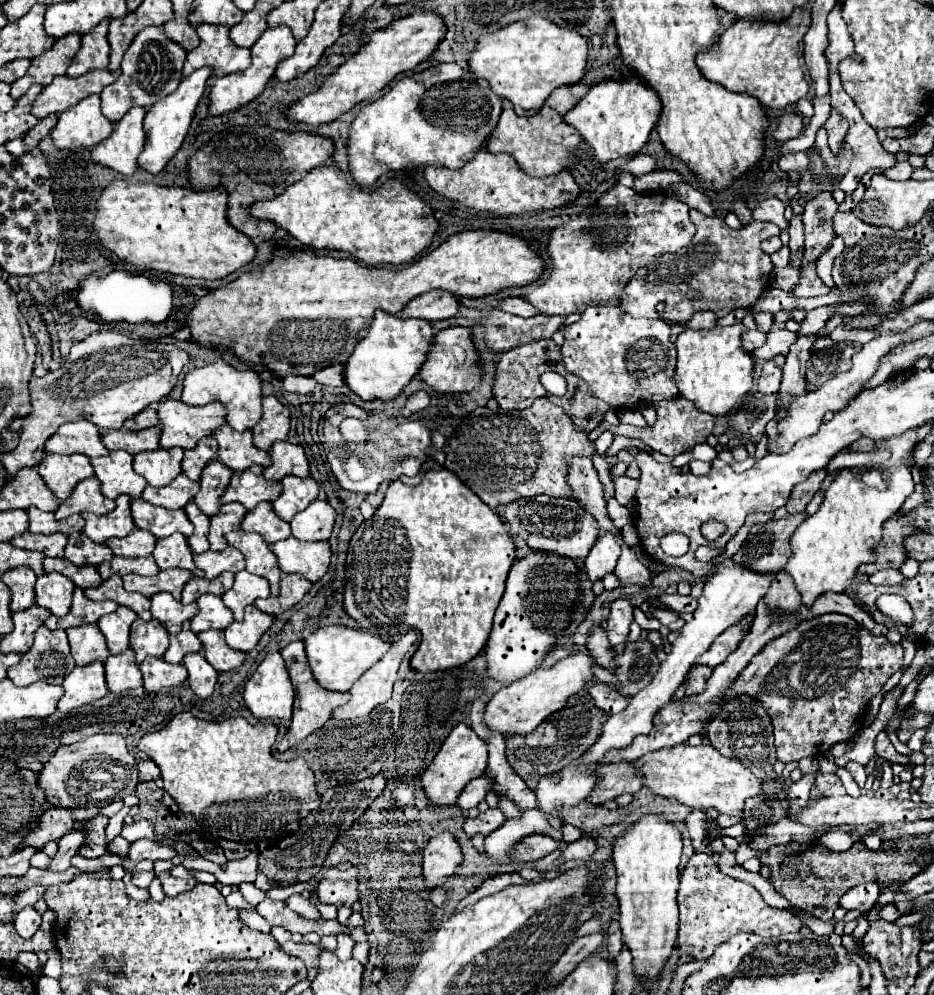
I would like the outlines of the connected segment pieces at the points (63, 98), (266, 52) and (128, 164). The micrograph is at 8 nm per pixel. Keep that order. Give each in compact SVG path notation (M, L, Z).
M97 69L89 71L79 77L69 77L69 75L59 75L53 79L51 85L43 87L39 97L33 103L31 113L39 119L51 113L61 113L81 99L85 99L91 93L101 93L103 87L113 83L119 77L119 71L109 71L109 69Z
M277 25L277 27L265 29L263 35L257 39L257 43L251 47L251 57L253 57L251 67L247 67L245 71L235 71L235 73L229 73L223 77L215 77L215 81L211 85L211 93L209 93L209 113L223 115L223 113L235 111L237 107L255 99L263 91L265 83L273 77L277 63L291 57L295 53L295 47L297 47L297 41L295 41L293 33L289 31L289 27Z
M131 107L125 117L115 123L115 131L91 149L93 161L119 171L121 175L133 175L139 167L137 157L145 145L143 117L143 107Z

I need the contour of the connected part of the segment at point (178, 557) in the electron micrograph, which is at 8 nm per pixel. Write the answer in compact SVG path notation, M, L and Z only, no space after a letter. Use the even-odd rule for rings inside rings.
M173 533L169 537L157 539L153 559L161 569L181 567L181 569L189 569L195 577L203 575L203 571L199 567L195 567L193 553L191 553L191 549L187 545L185 535L181 535L181 533Z

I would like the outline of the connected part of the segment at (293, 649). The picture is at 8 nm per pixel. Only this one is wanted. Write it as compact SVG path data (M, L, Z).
M303 641L289 643L285 649L281 649L281 657L285 659L285 665L287 665L287 671L289 671L289 677L291 677L291 683L293 683L293 687L297 691L295 693L295 707L293 707L291 727L289 727L287 735L283 737L283 741L277 745L279 751L287 751L287 749L299 745L307 735L311 735L319 727L323 727L331 719L331 711L335 707L339 707L339 705L343 705L343 703L349 701L349 693L333 693L333 691L327 691L327 689L319 687L319 683L315 681L315 677L311 673L309 663L307 663Z

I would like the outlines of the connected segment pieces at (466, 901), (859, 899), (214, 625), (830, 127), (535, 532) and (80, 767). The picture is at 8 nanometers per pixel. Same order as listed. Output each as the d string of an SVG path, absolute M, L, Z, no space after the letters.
M503 874L490 878L478 890L470 893L461 900L455 909L455 913L462 911L467 905L472 905L487 895L503 890L511 884L523 883L527 883L527 880L522 878L519 874Z
M873 881L859 883L851 889L847 889L847 893L841 897L839 905L847 911L855 909L859 913L865 913L877 903L877 897L879 897L879 883L873 883Z
M201 595L197 599L199 613L191 619L191 629L195 633L205 631L205 629L225 629L231 621L233 615L217 595Z
M831 111L831 117L827 119L825 129L827 129L827 135L829 135L831 151L835 155L839 155L839 151L843 149L843 143L845 143L845 135L847 135L847 121L837 111Z
M519 499L505 507L503 517L509 523L511 531L525 539L531 549L553 551L567 557L585 559L599 533L597 525L593 523L593 515L589 515L577 501L567 499L549 499L549 503L537 503L535 499Z
M93 735L79 743L59 747L49 763L41 769L39 785L55 807L87 809L95 805L109 805L131 795L139 783L135 757L127 751L121 735Z

